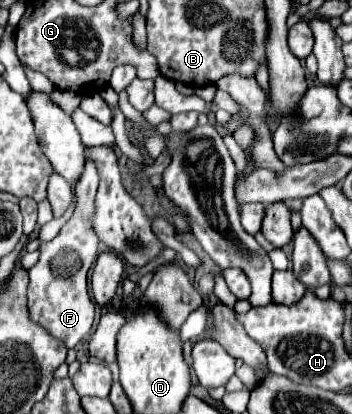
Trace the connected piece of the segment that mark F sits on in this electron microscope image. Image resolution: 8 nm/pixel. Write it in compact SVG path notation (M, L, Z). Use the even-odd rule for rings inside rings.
M87 162L81 180L75 184L77 206L73 216L51 242L41 244L39 262L33 268L29 268L27 298L29 298L31 320L41 324L51 336L63 340L67 348L75 348L87 336L95 318L95 306L87 294L87 272L99 252L99 242L97 242L99 238L91 228L97 184L99 184L99 174L95 162Z

